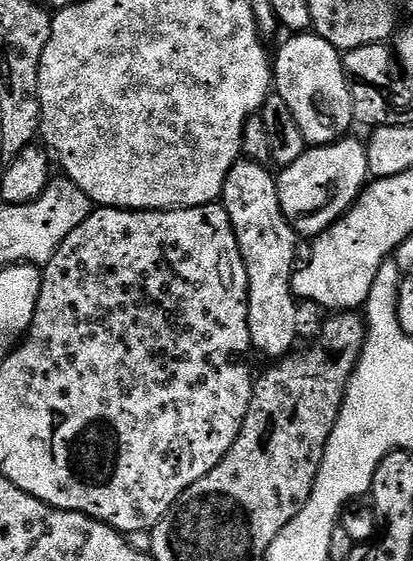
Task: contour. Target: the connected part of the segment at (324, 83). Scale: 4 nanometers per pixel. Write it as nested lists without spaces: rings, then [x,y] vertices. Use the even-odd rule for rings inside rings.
[[[298,32],[272,58],[272,86],[288,104],[304,140],[310,146],[329,146],[345,138],[355,125],[352,96],[342,67],[342,54],[328,40],[313,32]]]

